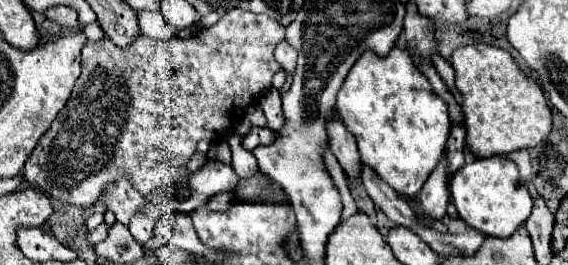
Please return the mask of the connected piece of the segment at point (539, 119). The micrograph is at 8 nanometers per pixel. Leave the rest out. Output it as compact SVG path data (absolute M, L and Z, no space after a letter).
M471 44L457 48L451 56L451 64L455 70L455 84L463 94L463 112L465 112L465 130L467 144L475 152L475 156L493 156L493 154L509 154L521 148L541 146L543 140L551 134L551 108L545 102L543 90L531 80L527 74L519 70L513 62L513 56L501 48L487 44Z

